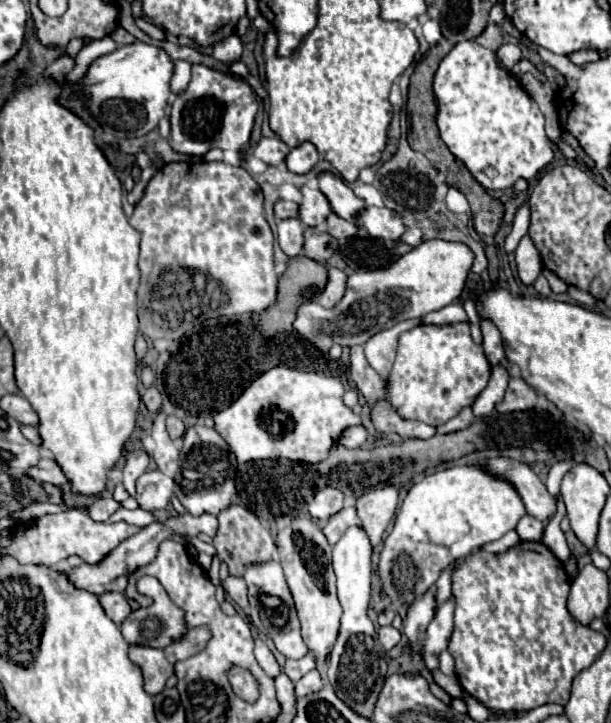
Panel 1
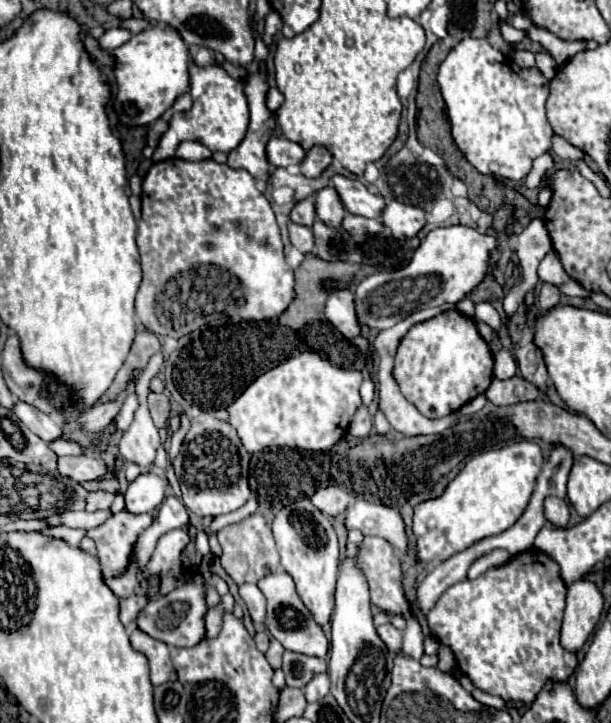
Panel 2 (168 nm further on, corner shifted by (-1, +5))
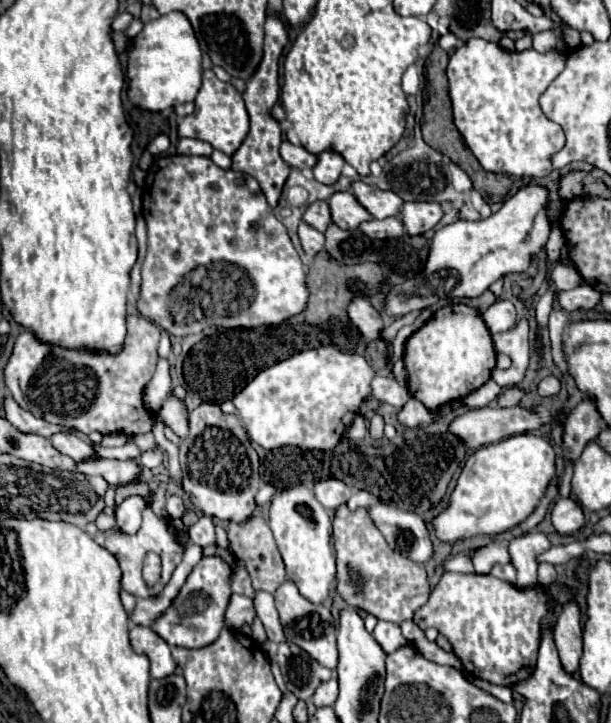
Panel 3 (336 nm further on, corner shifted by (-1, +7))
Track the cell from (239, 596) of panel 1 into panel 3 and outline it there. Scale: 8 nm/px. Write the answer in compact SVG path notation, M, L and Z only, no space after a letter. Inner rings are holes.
M258 591L258 595L254 597L254 607L256 607L260 621L264 623L268 639L270 641L286 641L286 635L282 633L282 623L280 623L278 611L274 607L274 597L266 591Z

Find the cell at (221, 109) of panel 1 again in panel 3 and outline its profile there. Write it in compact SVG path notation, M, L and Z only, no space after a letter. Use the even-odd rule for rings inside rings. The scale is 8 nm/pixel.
M204 71L202 87L196 97L196 111L182 119L182 123L178 127L178 135L208 141L214 149L218 149L226 155L232 155L238 149L238 145L242 145L249 128L249 116L246 113L242 95L230 83L222 83L214 75L214 71Z

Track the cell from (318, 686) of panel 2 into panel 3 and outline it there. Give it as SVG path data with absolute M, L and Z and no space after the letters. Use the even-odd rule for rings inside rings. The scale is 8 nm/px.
M332 677L330 681L322 683L316 693L314 693L314 705L316 707L324 707L324 705L334 705L334 701L338 699L338 681L336 677Z

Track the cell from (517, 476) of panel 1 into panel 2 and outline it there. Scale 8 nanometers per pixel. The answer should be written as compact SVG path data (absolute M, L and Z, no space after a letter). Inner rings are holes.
M550 497L546 499L544 503L544 515L550 523L558 525L558 527L566 527L568 523L568 517L570 517L570 511L568 511L568 505L566 501L558 499L558 497Z

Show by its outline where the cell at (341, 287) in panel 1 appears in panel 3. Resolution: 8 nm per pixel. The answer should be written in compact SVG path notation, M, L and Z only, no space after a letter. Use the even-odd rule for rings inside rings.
M356 297L350 305L348 305L348 317L350 321L360 329L360 333L366 339L380 339L382 329L384 329L384 321L382 321L382 313L378 309L374 309L366 299Z

